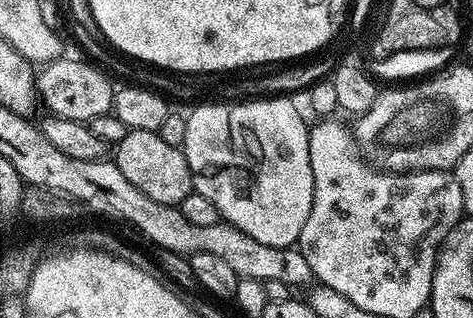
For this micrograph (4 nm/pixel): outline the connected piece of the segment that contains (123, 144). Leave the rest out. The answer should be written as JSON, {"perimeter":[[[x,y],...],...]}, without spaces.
{"perimeter":[[[128,130],[125,138],[114,145],[113,152],[113,163],[121,170],[121,174],[125,174],[125,178],[129,178],[129,182],[133,182],[133,186],[137,186],[141,194],[153,198],[153,202],[179,206],[193,190],[189,162],[182,148],[168,146],[158,132]]]}

